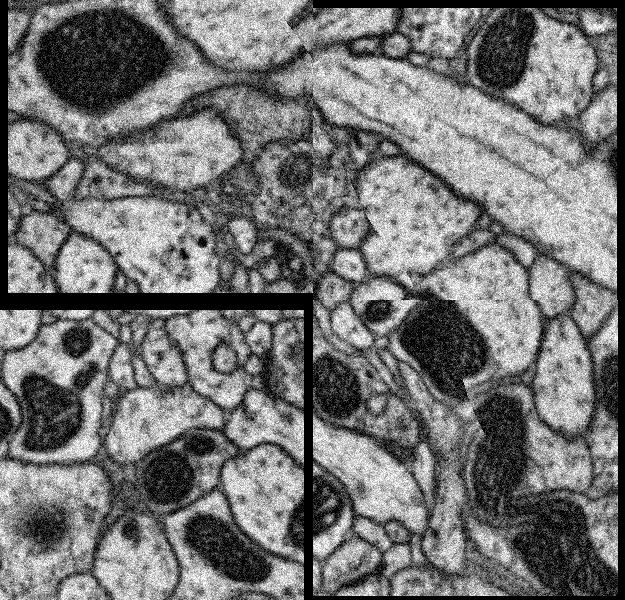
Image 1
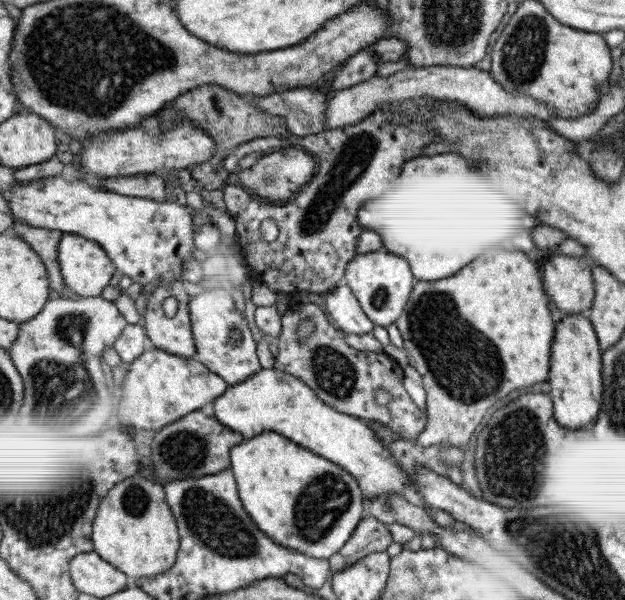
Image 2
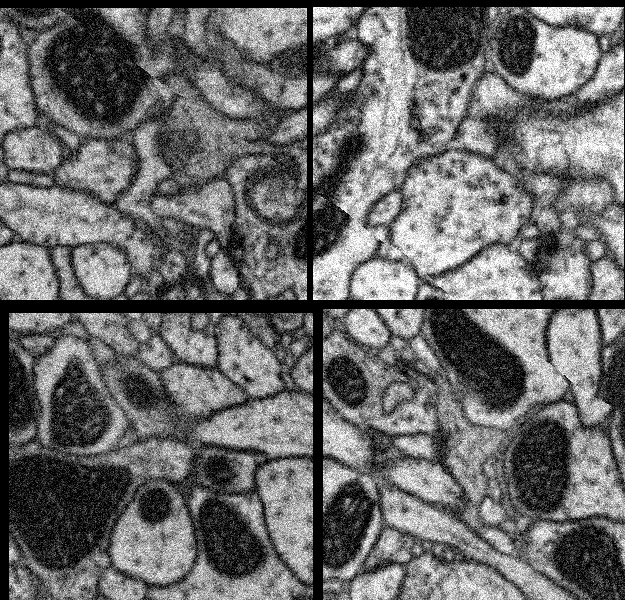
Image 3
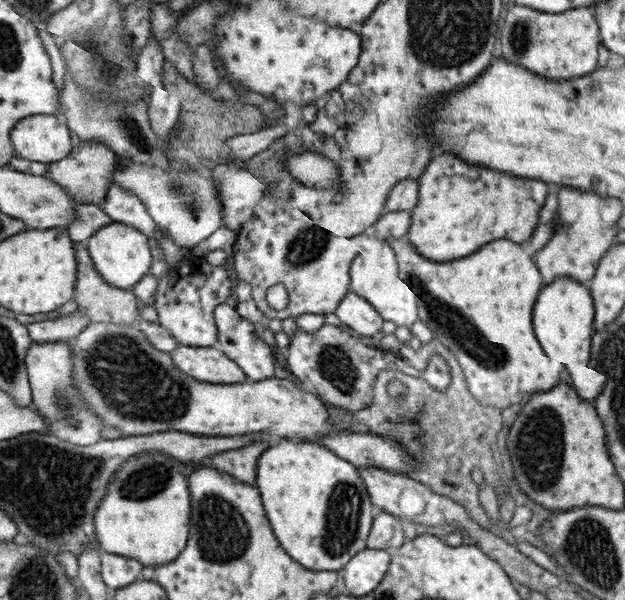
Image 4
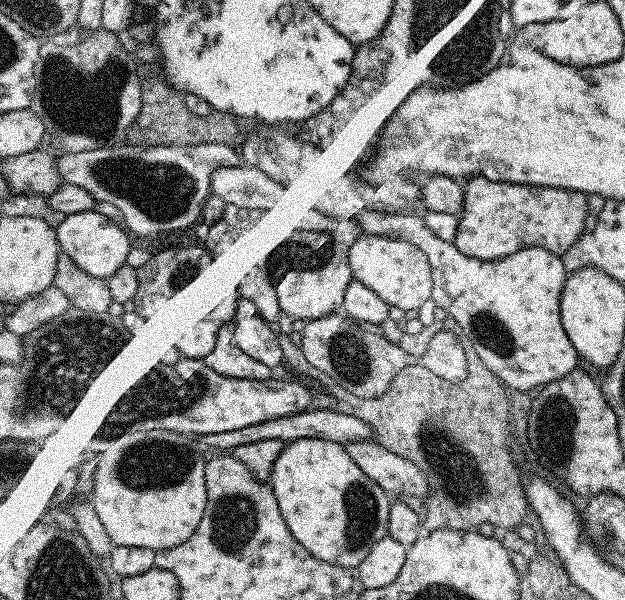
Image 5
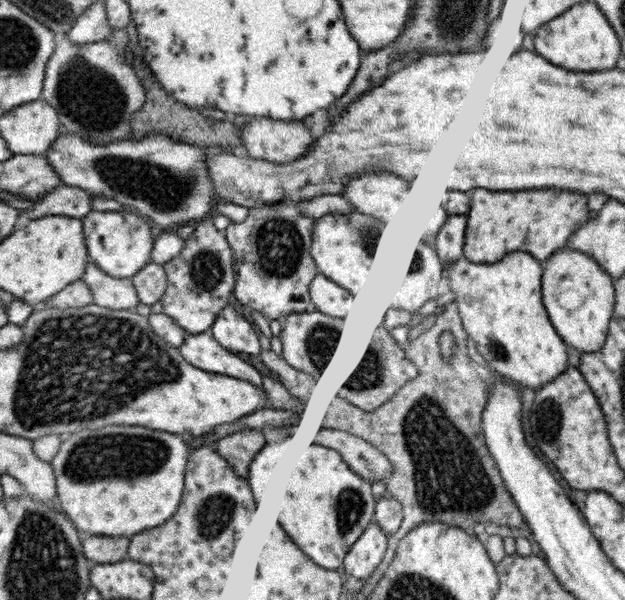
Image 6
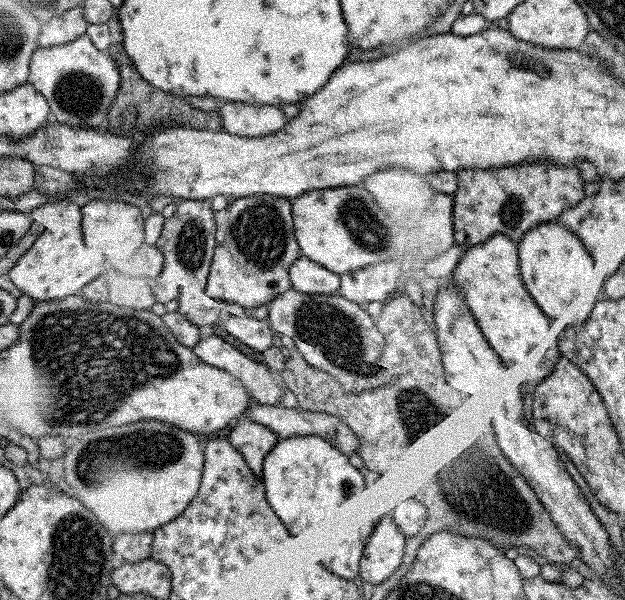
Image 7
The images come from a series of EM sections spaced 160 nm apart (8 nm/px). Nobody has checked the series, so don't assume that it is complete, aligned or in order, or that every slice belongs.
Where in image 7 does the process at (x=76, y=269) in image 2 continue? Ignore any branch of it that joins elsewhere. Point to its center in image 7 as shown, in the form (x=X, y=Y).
(x=114, y=232)

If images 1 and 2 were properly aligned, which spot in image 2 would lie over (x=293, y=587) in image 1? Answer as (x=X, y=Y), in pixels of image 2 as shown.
(x=295, y=566)

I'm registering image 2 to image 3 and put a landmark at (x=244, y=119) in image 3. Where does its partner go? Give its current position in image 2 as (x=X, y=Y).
(x=259, y=118)

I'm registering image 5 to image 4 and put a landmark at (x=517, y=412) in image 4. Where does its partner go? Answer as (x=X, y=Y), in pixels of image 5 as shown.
(x=525, y=404)

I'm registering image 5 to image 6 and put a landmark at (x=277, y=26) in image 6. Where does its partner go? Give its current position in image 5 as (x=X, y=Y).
(x=267, y=29)

